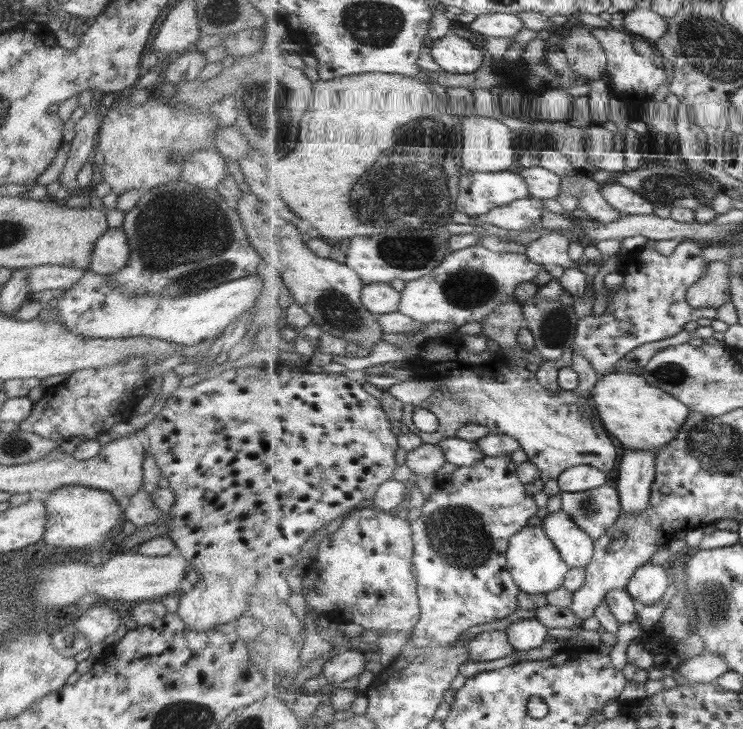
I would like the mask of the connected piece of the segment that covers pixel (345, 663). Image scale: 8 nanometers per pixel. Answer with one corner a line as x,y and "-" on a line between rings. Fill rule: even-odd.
345,650
335,654
323,664
321,680
326,683
339,683
355,678
365,670
365,662
369,660
363,652

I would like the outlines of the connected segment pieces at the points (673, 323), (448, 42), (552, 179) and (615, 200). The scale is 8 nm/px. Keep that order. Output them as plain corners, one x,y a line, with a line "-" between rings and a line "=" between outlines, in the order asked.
683,240
670,257
655,250
655,241
649,241
639,250
626,254
620,273
624,278
621,289
610,293
611,304
604,313
580,318
573,352
583,353
600,376
615,373
613,366
641,344
671,338
685,330
685,324
699,318
717,318
713,307
695,308
686,299
688,290
705,277
710,262
701,256
703,248
694,240
=
450,33
439,42
433,42
431,56
440,70
452,74
473,74
485,62
486,52
475,48
467,38
=
542,167
524,168
520,175
526,180
531,196
554,199
562,191
562,179
556,172
=
609,181
607,185
602,185
604,199
623,215
651,214
653,204
648,202
639,193
619,184

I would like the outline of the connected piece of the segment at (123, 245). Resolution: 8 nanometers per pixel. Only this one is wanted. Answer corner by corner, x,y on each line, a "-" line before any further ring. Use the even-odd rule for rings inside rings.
109,227
93,243
92,253
88,260
87,270
99,274
109,275
127,262
129,247
127,237
121,227

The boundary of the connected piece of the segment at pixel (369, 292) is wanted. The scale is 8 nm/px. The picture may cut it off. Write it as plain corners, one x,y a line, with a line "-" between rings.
389,283
365,285
362,290
362,303
373,314
387,314
399,310
402,291
397,292

